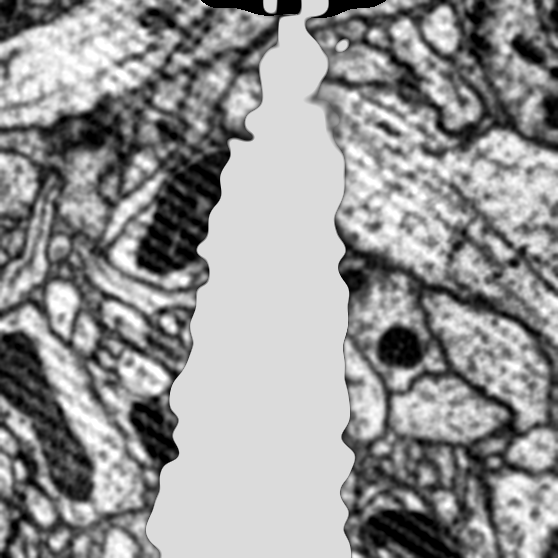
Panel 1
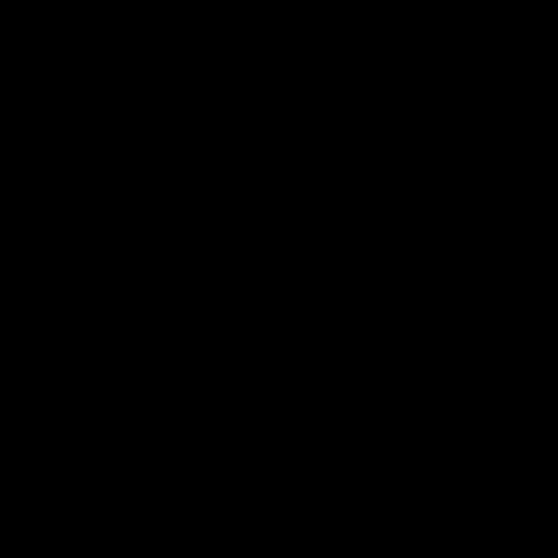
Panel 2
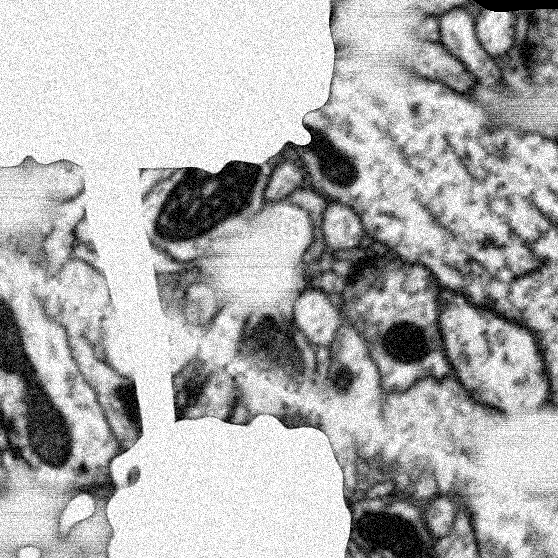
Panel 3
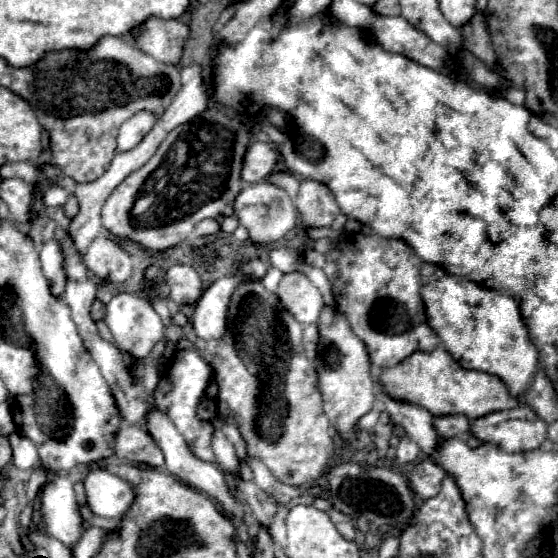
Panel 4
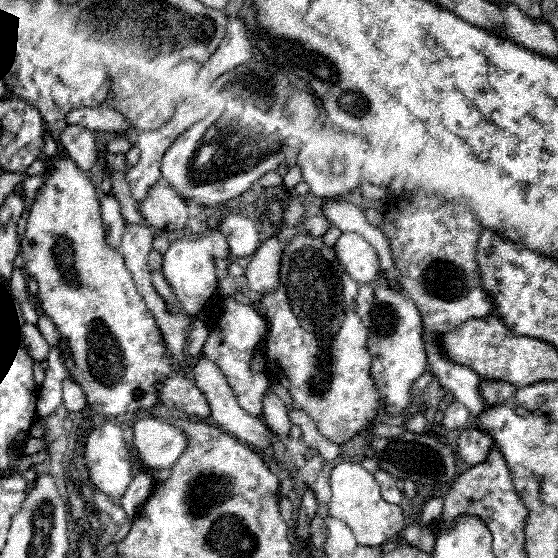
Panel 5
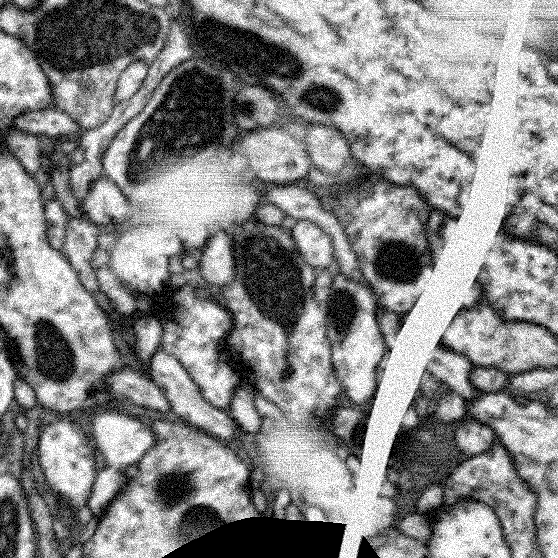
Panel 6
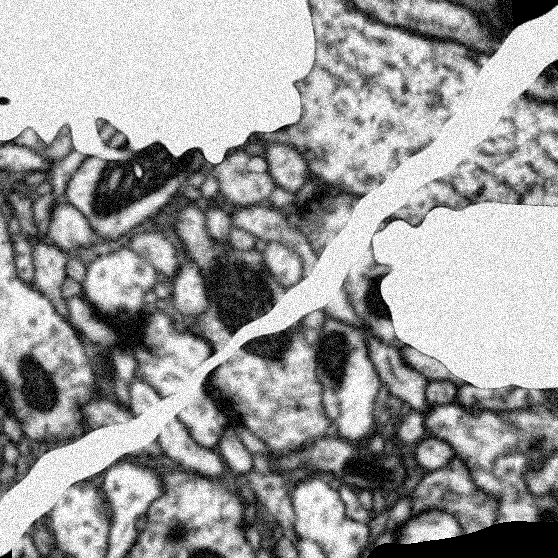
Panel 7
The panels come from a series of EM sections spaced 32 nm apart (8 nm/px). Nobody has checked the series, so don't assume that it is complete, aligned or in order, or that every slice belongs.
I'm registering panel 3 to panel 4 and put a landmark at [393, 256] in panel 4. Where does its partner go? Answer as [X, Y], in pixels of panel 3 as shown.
[414, 282]

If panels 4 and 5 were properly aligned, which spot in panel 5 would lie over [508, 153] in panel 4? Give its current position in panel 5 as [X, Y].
[552, 116]

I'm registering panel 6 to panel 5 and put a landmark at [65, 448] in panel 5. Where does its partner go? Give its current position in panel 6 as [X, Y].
[21, 449]

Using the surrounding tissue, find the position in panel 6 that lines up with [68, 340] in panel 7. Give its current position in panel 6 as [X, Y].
[90, 310]

